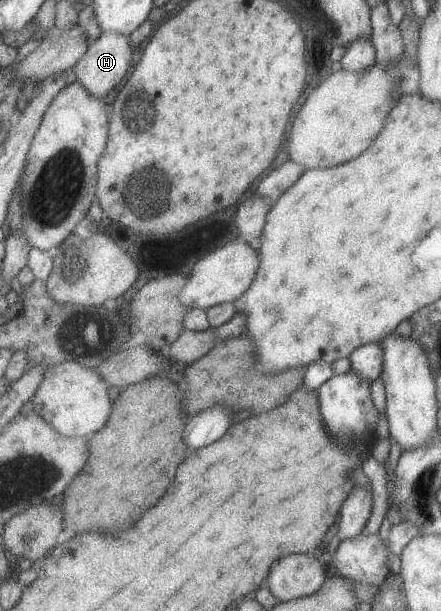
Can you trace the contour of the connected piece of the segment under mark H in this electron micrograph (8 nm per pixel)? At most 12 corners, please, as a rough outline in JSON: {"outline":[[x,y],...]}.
{"outline":[[101,33],[74,64],[76,80],[103,98],[129,66],[129,35]]}

